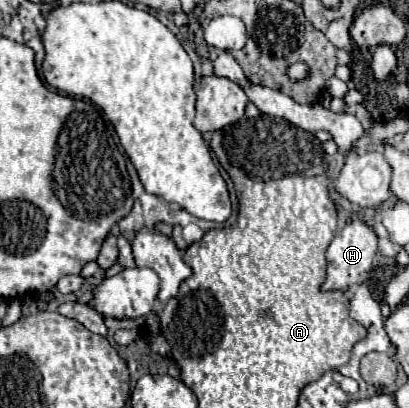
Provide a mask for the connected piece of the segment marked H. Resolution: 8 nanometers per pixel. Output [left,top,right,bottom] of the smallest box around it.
[321,218,377,290]

